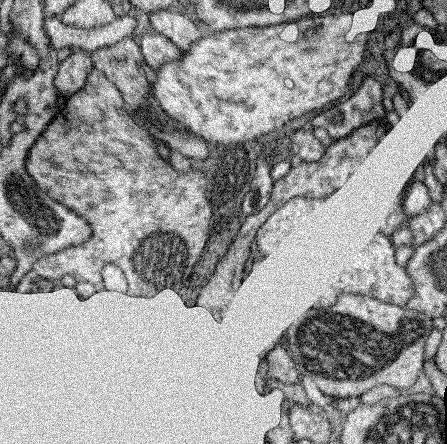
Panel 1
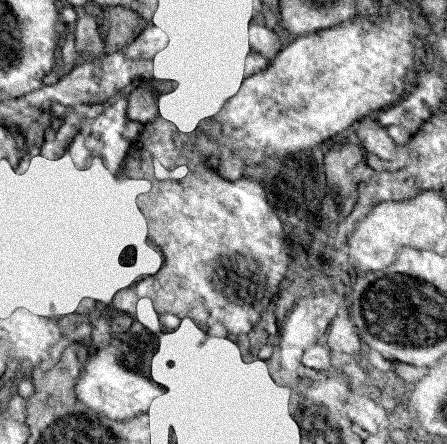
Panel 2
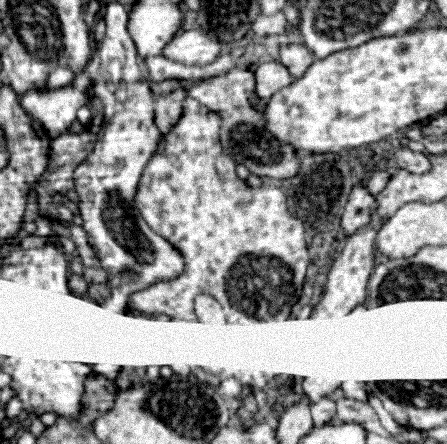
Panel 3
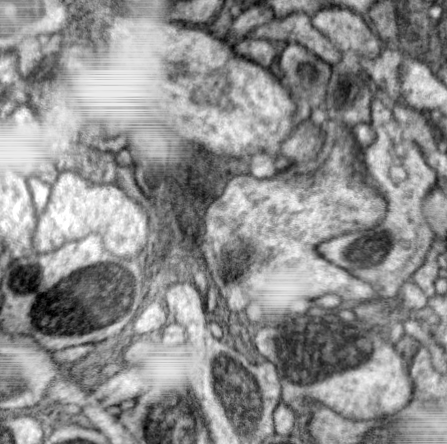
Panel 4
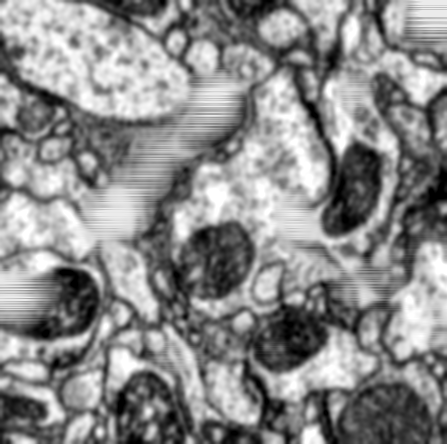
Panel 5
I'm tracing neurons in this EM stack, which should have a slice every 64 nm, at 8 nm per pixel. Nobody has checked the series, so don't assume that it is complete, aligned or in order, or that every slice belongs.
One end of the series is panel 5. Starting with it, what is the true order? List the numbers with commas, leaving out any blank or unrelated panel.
5, 3, 1, 2, 4

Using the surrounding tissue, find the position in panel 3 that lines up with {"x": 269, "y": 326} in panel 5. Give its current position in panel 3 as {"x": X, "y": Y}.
{"x": 205, "y": 393}

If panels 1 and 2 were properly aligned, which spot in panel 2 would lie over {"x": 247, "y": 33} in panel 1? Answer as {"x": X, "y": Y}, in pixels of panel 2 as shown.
{"x": 314, "y": 37}

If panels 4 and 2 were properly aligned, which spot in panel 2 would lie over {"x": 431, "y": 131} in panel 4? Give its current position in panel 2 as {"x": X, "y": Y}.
{"x": 62, "y": 123}

